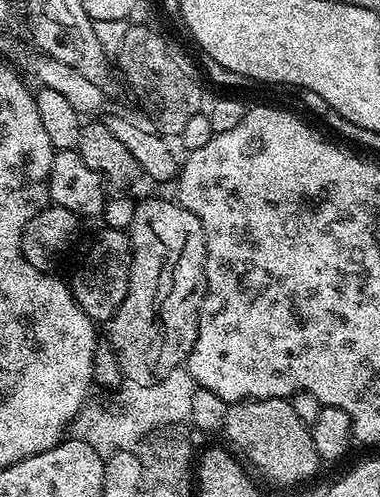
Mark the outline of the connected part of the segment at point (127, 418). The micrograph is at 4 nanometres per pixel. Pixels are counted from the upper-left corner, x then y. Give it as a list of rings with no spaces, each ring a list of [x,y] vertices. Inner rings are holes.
[[[182,365],[174,368],[164,380],[155,385],[127,381],[122,389],[127,394],[124,406],[107,407],[102,401],[87,400],[71,422],[71,436],[75,441],[87,442],[102,460],[111,457],[116,451],[133,452],[150,433],[160,428],[183,424],[190,417],[195,388],[189,370]]]

